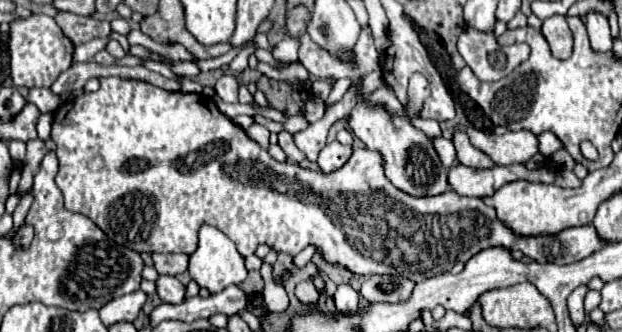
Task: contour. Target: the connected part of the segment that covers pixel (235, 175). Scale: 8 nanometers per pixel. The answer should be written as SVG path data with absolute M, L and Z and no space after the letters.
M107 76L101 78L101 88L97 92L87 92L81 96L75 96L71 100L65 100L55 112L53 112L53 130L51 130L51 138L53 142L57 142L57 158L59 158L59 174L57 174L57 186L63 192L65 198L65 208L71 212L79 212L87 218L91 218L113 242L117 242L119 246L131 248L139 254L143 252L183 252L183 254L191 254L197 248L197 230L201 224L211 224L217 226L223 234L227 234L241 256L251 256L255 252L255 248L259 244L267 244L279 252L287 252L287 254L299 254L307 244L315 244L317 248L323 250L323 256L327 262L339 262L341 266L349 268L351 272L363 274L363 276L371 276L371 274L393 274L393 276L405 276L409 280L425 280L431 278L435 274L443 274L449 272L453 268L453 264L457 260L469 260L475 252L489 248L489 246L505 246L511 250L521 250L525 256L533 258L535 262L553 262L559 266L567 266L573 262L579 262L587 256L591 256L593 252L601 250L605 240L597 234L593 224L585 224L585 226L575 226L575 228L567 228L559 234L553 236L533 236L533 238L519 238L515 236L509 228L503 228L503 224L499 224L495 210L491 206L487 206L481 198L467 198L467 196L459 196L457 192L449 190L443 196L435 196L435 198L413 198L407 196L405 192L397 190L383 174L383 166L381 166L381 156L377 152L371 152L367 148L361 150L353 150L353 156L347 160L347 164L331 174L323 174L323 172L313 172L313 170L305 170L299 164L281 164L277 160L273 160L267 150L263 150L255 140L251 140L237 124L233 124L227 116L223 116L215 102L203 94L185 94L185 92L167 92L161 88L155 88L147 82L141 80L125 80L119 76Z

